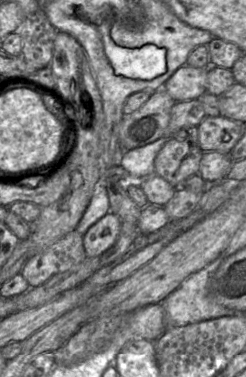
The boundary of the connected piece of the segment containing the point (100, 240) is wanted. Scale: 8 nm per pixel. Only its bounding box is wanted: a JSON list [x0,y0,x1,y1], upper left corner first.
[83,212,122,257]

